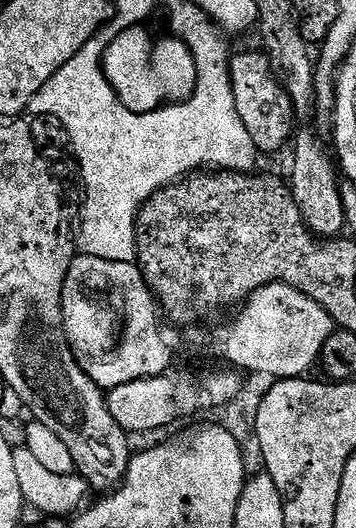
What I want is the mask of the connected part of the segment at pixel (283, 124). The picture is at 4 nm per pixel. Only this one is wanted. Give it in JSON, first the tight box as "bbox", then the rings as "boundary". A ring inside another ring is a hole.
{"bbox":[230,51,296,156],"boundary":[[[246,51],[243,55],[235,54],[230,59],[232,93],[235,97],[236,113],[240,113],[240,121],[244,121],[248,137],[252,137],[252,145],[256,145],[256,149],[263,156],[274,155],[286,142],[286,146],[291,142],[295,134],[296,112],[278,76],[275,75],[270,60],[265,54],[255,51]]]}

